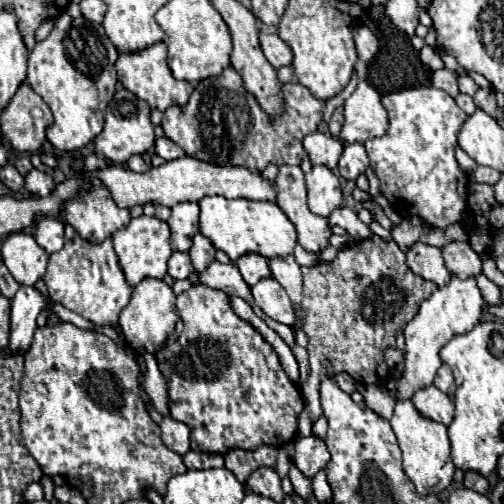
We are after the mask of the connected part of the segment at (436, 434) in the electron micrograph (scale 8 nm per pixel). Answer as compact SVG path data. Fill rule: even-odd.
M410 400L396 402L390 426L398 438L398 444L400 444L402 456L404 456L402 468L404 468L406 476L414 482L416 490L422 496L428 496L428 494L440 494L442 490L450 488L452 480L454 480L456 466L450 456L452 446L450 446L450 438L446 434L446 426L420 416L420 412L414 408L414 404Z

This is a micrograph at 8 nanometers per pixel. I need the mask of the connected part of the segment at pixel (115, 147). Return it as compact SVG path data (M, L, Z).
M120 88L106 108L106 124L104 130L94 138L94 144L96 150L114 164L124 164L132 154L148 152L154 146L154 126L150 122L150 106L132 92Z

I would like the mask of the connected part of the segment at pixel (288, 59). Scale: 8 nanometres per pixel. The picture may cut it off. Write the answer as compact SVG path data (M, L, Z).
M260 32L260 46L264 56L268 58L268 62L274 68L280 66L290 66L292 64L292 50L288 48L286 42L282 42L278 38L278 34L268 34L268 32Z

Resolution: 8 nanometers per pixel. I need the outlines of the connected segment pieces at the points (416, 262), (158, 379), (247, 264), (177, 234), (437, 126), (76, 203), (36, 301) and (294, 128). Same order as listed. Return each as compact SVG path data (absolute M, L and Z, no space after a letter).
M414 244L406 252L406 256L408 256L408 266L416 276L434 282L438 288L442 288L450 282L452 276L444 266L444 258L442 258L440 248L426 246L426 244Z
M142 354L146 360L146 374L144 374L144 392L148 394L148 398L152 400L154 408L162 414L168 416L168 386L166 380L162 376L162 372L158 370L156 358L152 354Z
M246 254L244 258L240 258L236 262L236 266L240 268L240 274L248 286L254 286L262 278L272 278L272 272L268 268L268 260L260 254Z
M182 202L172 208L172 216L168 218L170 226L170 244L172 250L188 252L192 246L192 238L198 234L198 204L194 202Z
M408 88L400 92L386 94L382 100L388 112L388 130L382 138L366 142L366 152L370 166L376 170L380 180L380 194L394 206L402 216L418 216L424 224L432 228L446 230L452 224L466 224L468 212L468 176L460 170L454 158L454 146L458 142L460 126L466 122L466 114L458 108L452 96L438 88Z
M94 182L90 192L66 202L64 220L86 242L102 244L114 232L124 230L130 224L130 212L120 210L112 198L108 198L108 190L104 190L100 182Z
M20 286L12 298L10 316L10 350L24 354L32 344L36 318L48 306L48 296L34 286Z
M228 66L220 76L198 82L186 106L170 106L164 112L162 128L186 156L200 158L202 162L244 166L250 172L262 172L268 164L298 166L306 158L302 140L322 122L324 104L302 84L284 84L282 94L284 114L276 122L268 122L256 98L244 90L240 74Z

